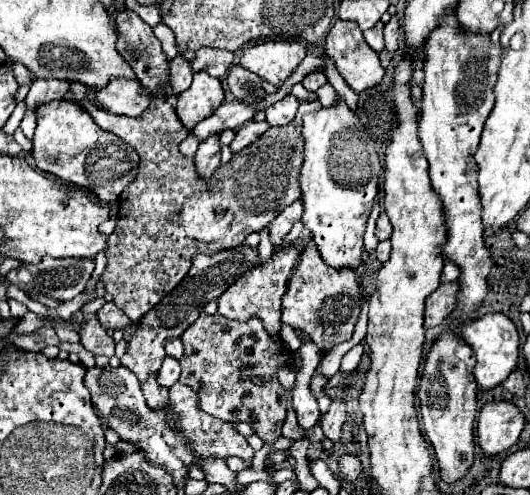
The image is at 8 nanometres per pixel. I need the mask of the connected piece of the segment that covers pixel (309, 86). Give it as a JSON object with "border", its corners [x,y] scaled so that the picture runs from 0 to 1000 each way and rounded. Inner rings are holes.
{"border":[[[587,147],[587,152],[579,152],[572,160],[572,176],[579,184],[598,184],[613,164],[617,164],[617,152],[613,147]]]}

